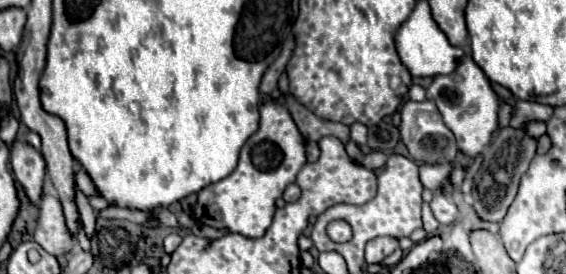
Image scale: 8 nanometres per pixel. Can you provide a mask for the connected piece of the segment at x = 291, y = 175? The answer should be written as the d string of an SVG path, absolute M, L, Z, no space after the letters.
M269 99L259 107L259 111L259 129L243 145L237 169L225 179L199 191L197 207L193 209L193 217L199 225L229 229L231 233L241 233L245 237L261 237L271 225L275 201L283 195L283 189L289 183L295 183L299 169L307 163L305 139L287 107Z

